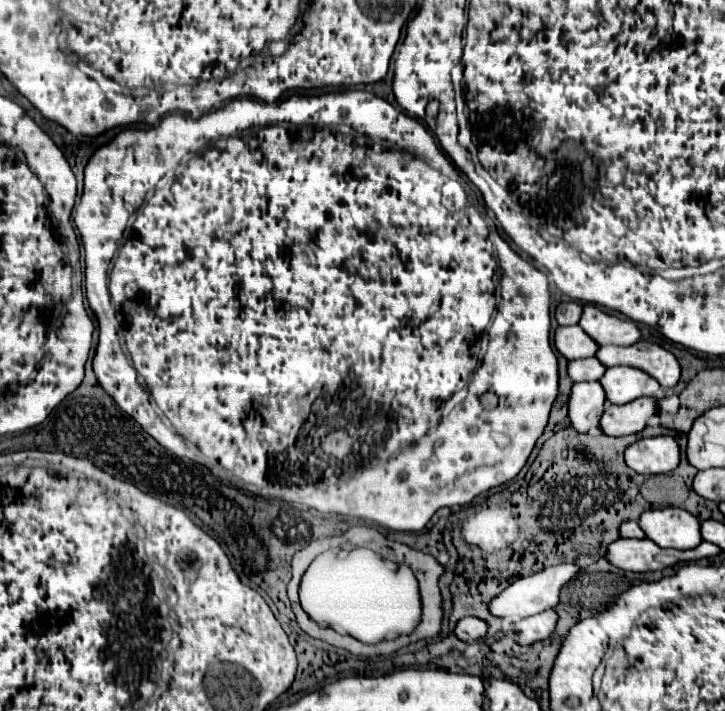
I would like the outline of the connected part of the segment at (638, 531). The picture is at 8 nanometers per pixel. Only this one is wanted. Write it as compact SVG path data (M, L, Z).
M624 522L624 524L620 526L620 536L622 536L622 538L646 538L646 534L644 534L644 530L640 528L638 522Z

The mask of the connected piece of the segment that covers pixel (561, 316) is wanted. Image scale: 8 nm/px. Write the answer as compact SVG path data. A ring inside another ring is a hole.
M560 302L556 306L556 320L560 326L572 326L580 322L580 314L582 314L582 304L580 302Z

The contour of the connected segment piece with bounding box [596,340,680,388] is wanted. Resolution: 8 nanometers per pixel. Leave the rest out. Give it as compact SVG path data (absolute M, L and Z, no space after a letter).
M640 340L632 346L602 346L596 358L604 366L634 366L654 376L664 388L674 388L680 380L680 364L672 352L656 342Z

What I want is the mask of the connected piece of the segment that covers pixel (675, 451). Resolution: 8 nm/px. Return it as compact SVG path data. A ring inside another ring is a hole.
M672 436L644 438L628 446L626 464L640 474L666 474L678 468L680 446Z

